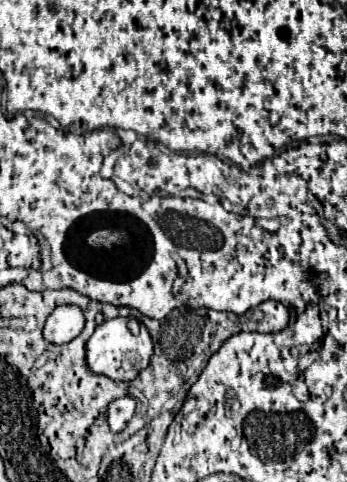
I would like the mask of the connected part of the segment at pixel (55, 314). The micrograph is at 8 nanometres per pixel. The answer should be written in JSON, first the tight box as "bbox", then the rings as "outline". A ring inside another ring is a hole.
{"bbox":[44,305,84,345],"outline":[[[62,305],[52,311],[44,325],[44,339],[54,345],[70,343],[84,329],[84,315],[74,305]]]}

